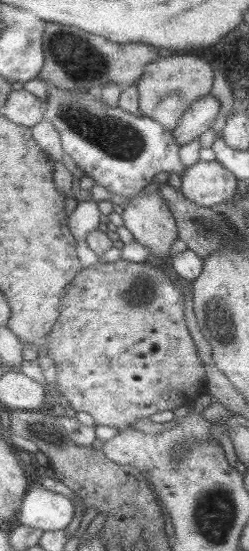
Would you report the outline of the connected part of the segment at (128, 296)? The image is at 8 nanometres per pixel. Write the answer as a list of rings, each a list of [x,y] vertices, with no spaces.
[[[121,257],[115,262],[100,261],[92,267],[83,268],[81,273],[74,278],[74,281],[65,290],[60,307],[61,317],[58,318],[50,335],[43,342],[43,345],[48,343],[49,353],[56,367],[56,378],[60,393],[69,401],[76,413],[90,413],[95,417],[97,425],[115,427],[119,432],[122,432],[125,429],[132,428],[132,425],[138,419],[152,417],[158,411],[171,410],[174,412],[179,407],[188,404],[188,395],[186,393],[188,393],[190,387],[196,385],[196,381],[204,381],[203,393],[208,393],[206,387],[207,369],[204,369],[205,363],[199,354],[197,343],[190,333],[189,324],[185,318],[185,294],[182,292],[182,288],[178,286],[177,280],[170,279],[162,271],[158,262],[153,260],[136,263],[134,261],[126,261]]]

